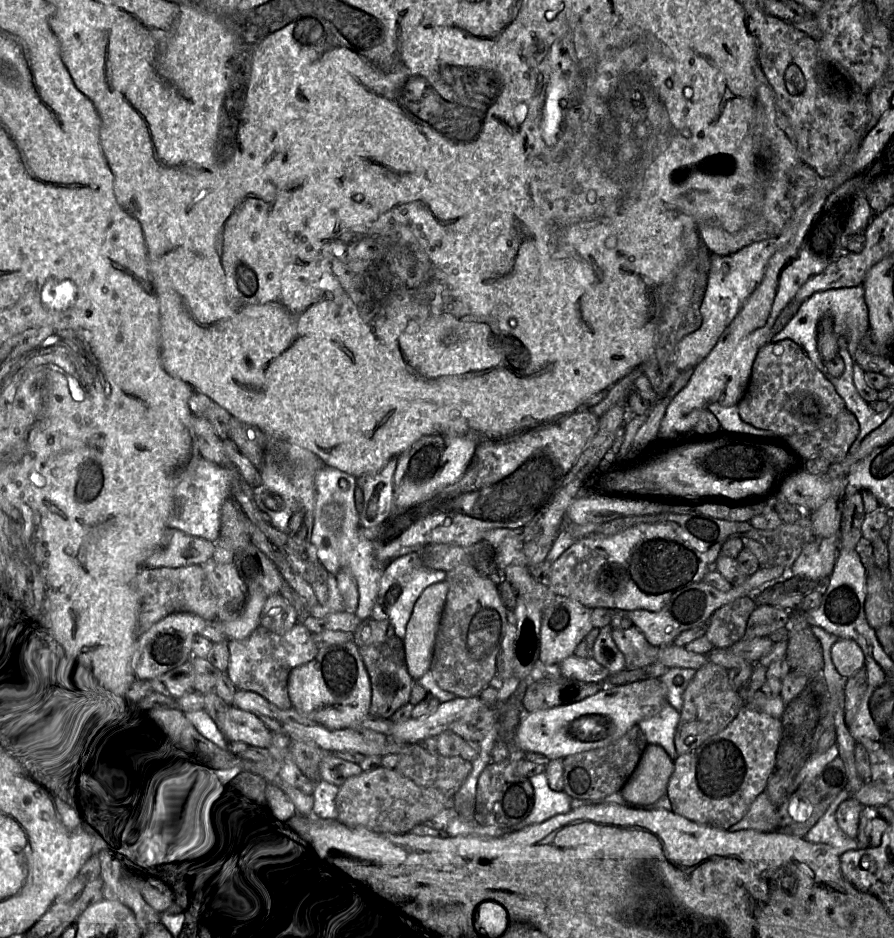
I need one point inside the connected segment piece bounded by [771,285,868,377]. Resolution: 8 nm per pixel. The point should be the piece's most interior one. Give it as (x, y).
(847, 307)

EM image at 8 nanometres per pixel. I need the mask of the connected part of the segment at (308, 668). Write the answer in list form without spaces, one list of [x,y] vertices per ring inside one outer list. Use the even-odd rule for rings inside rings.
[[[353,640],[319,649],[310,662],[291,670],[288,677],[287,692],[291,708],[328,730],[355,728],[359,721],[369,715],[371,704],[371,684],[365,664],[359,654],[359,647]]]

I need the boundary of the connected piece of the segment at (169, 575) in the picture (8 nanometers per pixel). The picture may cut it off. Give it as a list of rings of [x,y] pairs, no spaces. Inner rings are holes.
[[[201,565],[180,568],[141,568],[134,580],[139,597],[139,612],[134,634],[136,639],[164,617],[180,612],[192,613],[207,622],[216,620],[216,600]]]

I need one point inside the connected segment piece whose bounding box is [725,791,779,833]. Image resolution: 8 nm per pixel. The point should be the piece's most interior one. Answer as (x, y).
(763, 816)

